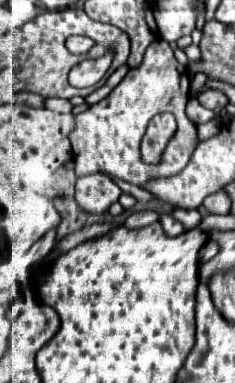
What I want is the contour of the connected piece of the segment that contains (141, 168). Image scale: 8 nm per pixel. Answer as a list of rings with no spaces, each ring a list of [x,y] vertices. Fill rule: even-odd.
[[[154,40],[154,44],[150,44],[138,68],[132,68],[104,100],[92,104],[86,112],[76,116],[76,130],[70,134],[76,176],[80,178],[80,176],[104,172],[108,176],[130,182],[134,186],[144,186],[150,180],[170,178],[182,172],[194,148],[200,142],[196,134],[196,126],[184,114],[188,92],[190,92],[190,80],[188,80],[186,66],[182,66],[174,58],[170,44],[166,44],[164,40]],[[158,112],[174,114],[178,118],[178,130],[176,136],[170,140],[162,162],[158,166],[148,166],[140,160],[140,140],[146,132],[148,122]]]

